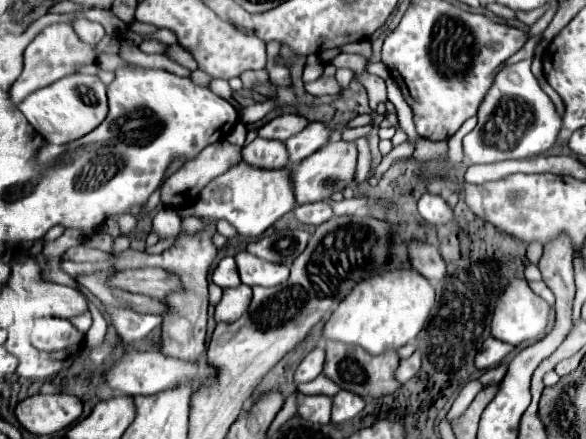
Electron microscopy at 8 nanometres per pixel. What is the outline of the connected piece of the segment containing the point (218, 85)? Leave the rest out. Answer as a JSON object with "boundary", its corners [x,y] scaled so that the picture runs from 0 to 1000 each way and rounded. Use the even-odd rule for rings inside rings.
{"boundary":[[[363,180],[358,189],[358,203],[360,200],[363,212],[387,228],[391,235],[396,235],[403,248],[413,248],[413,244],[410,244],[410,235],[403,235],[403,230],[399,230],[396,205],[387,182]]]}

